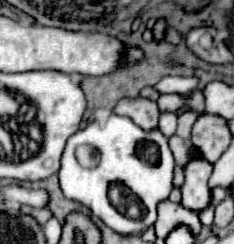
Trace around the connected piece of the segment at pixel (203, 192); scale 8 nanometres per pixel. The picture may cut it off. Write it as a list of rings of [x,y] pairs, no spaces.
[[[197,154],[185,164],[183,172],[185,182],[181,186],[181,204],[191,212],[203,212],[211,204],[209,178],[213,172],[213,164]]]

